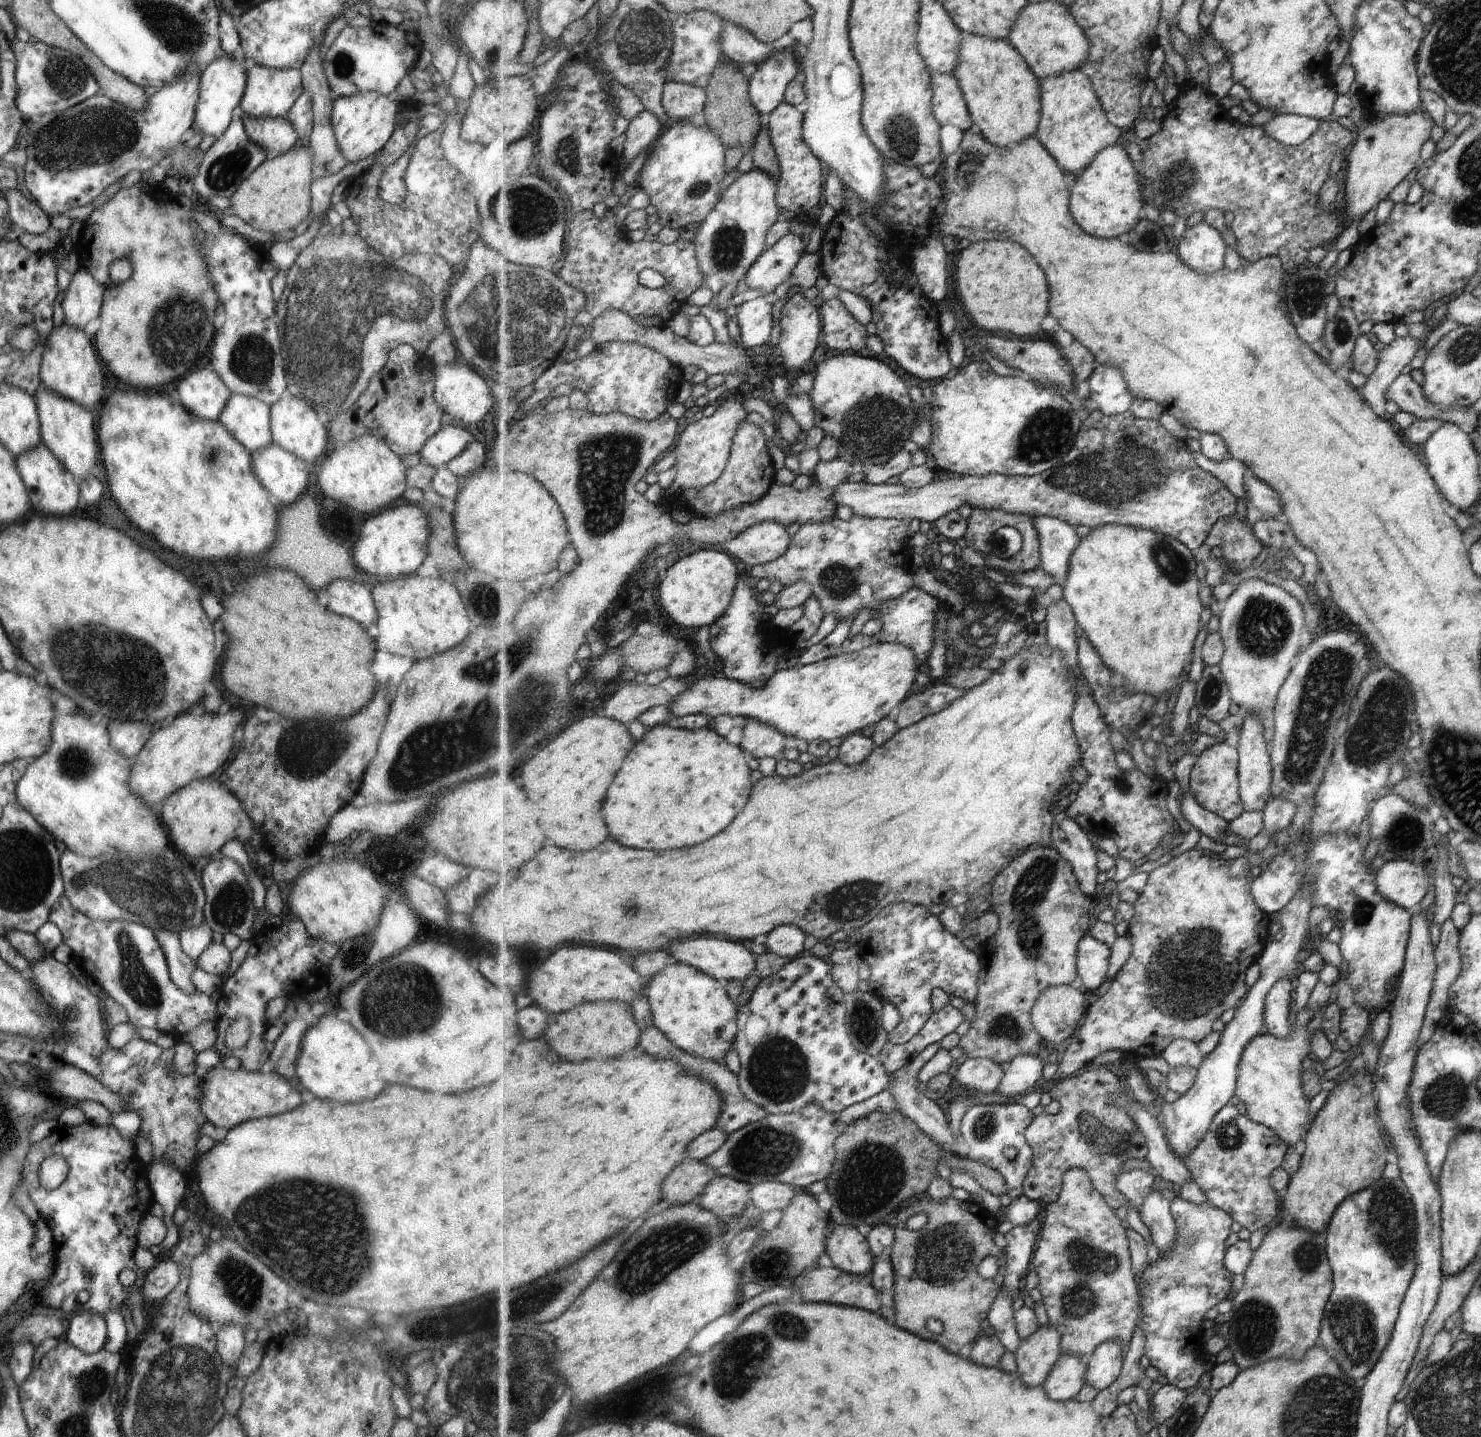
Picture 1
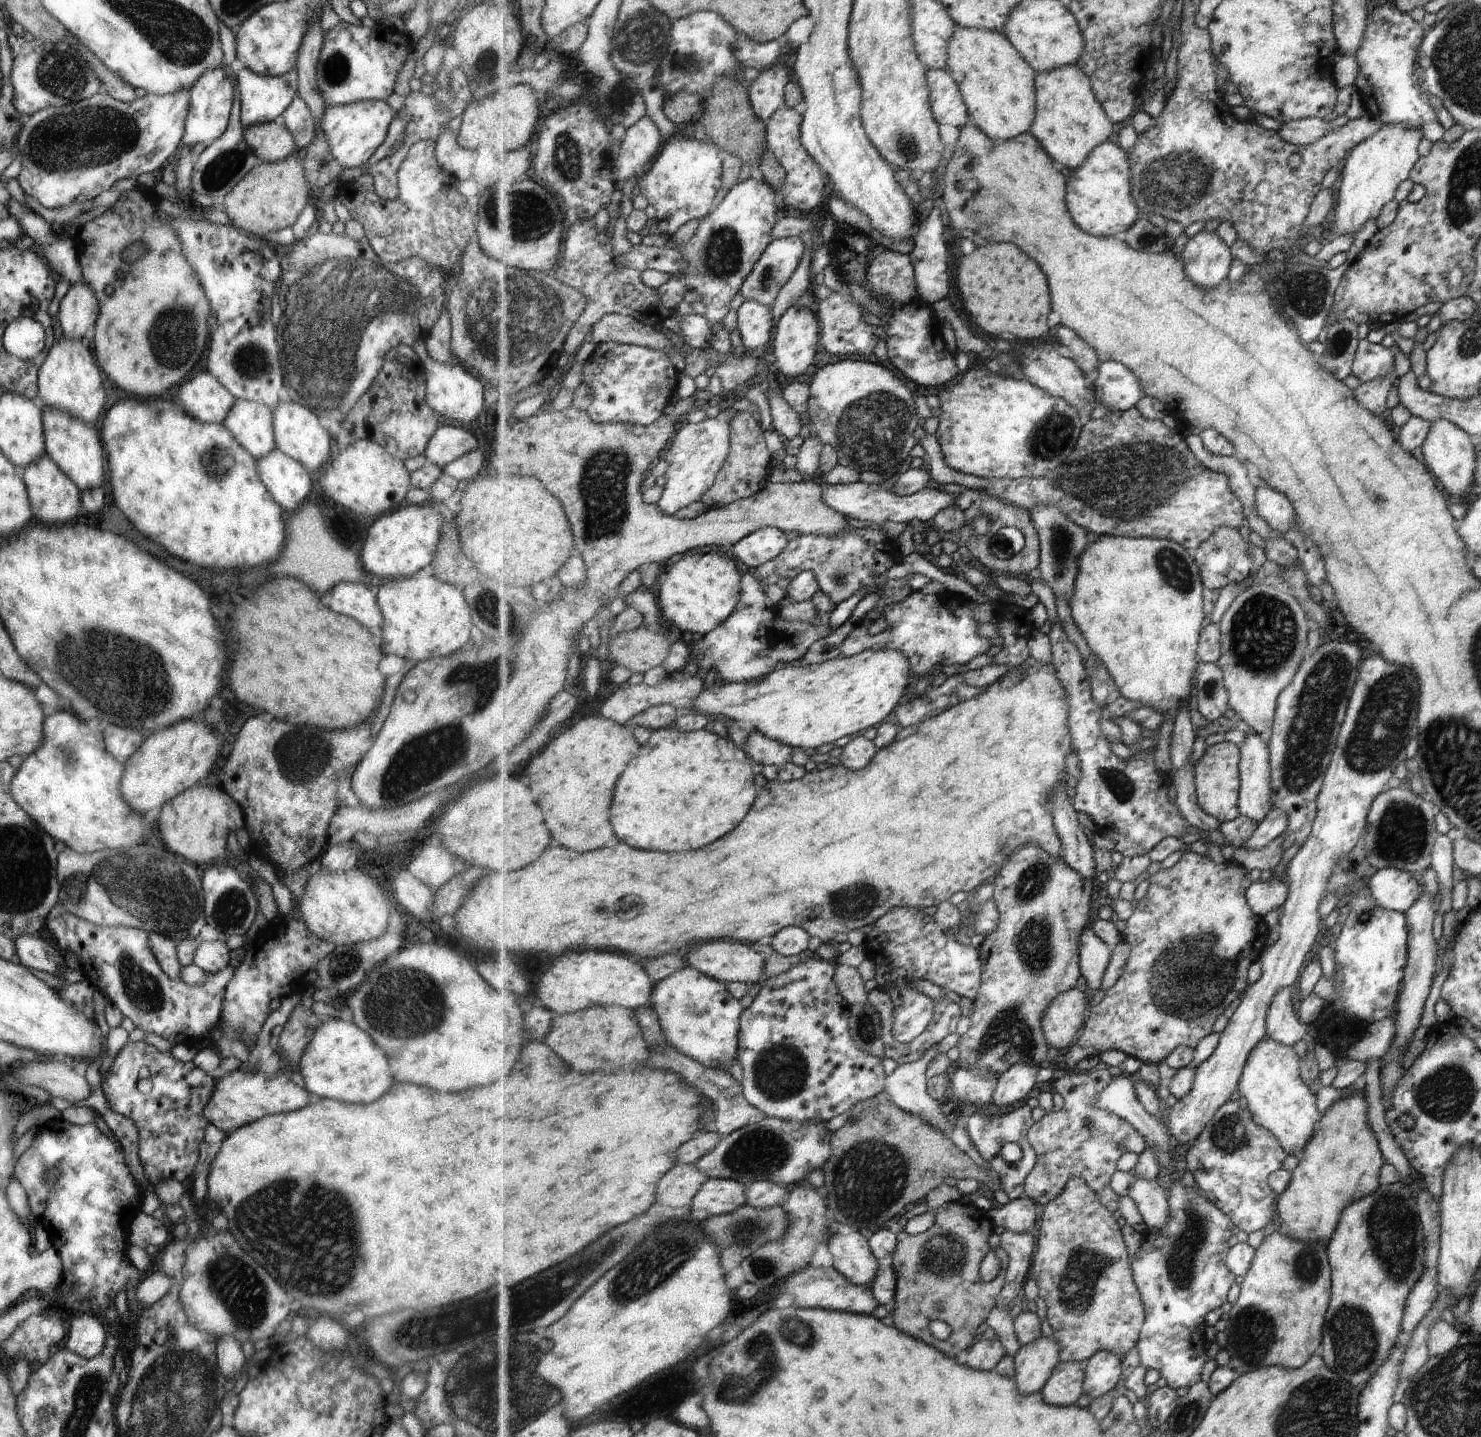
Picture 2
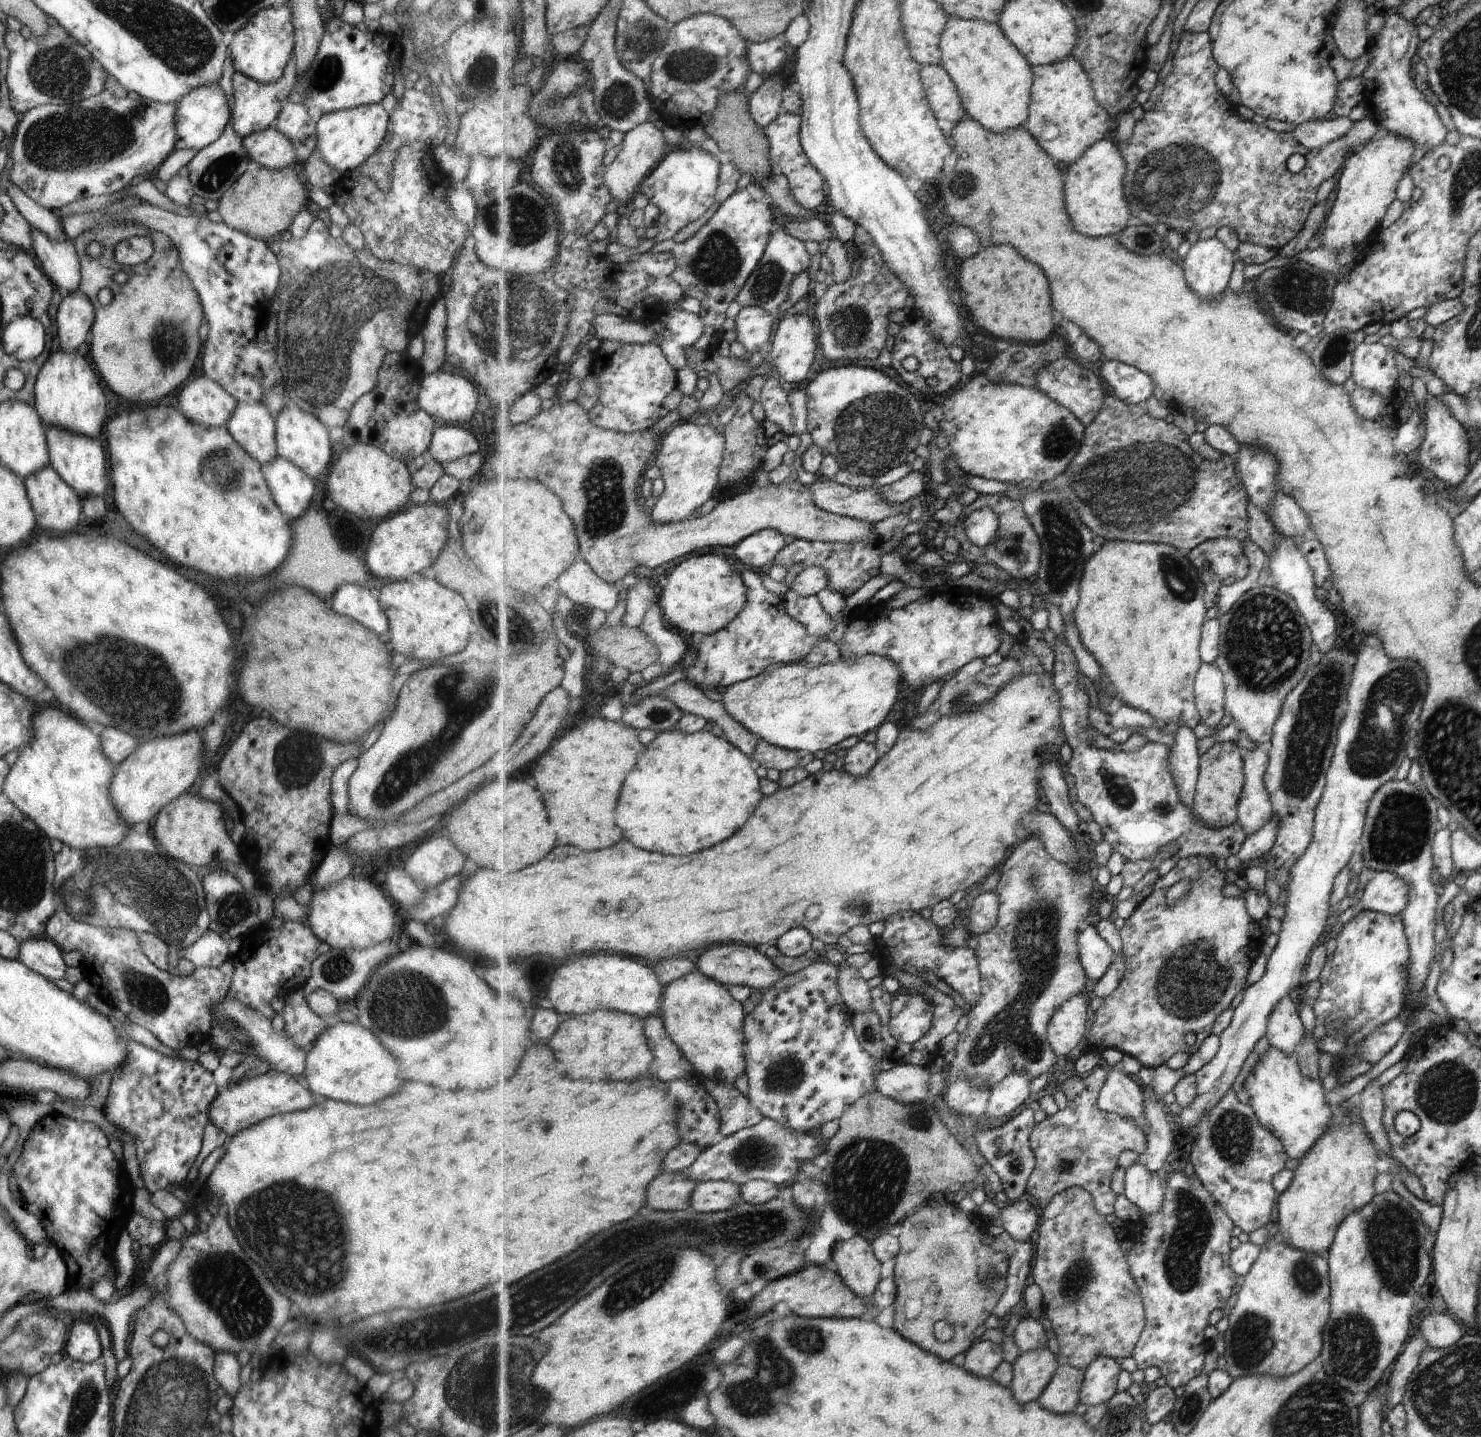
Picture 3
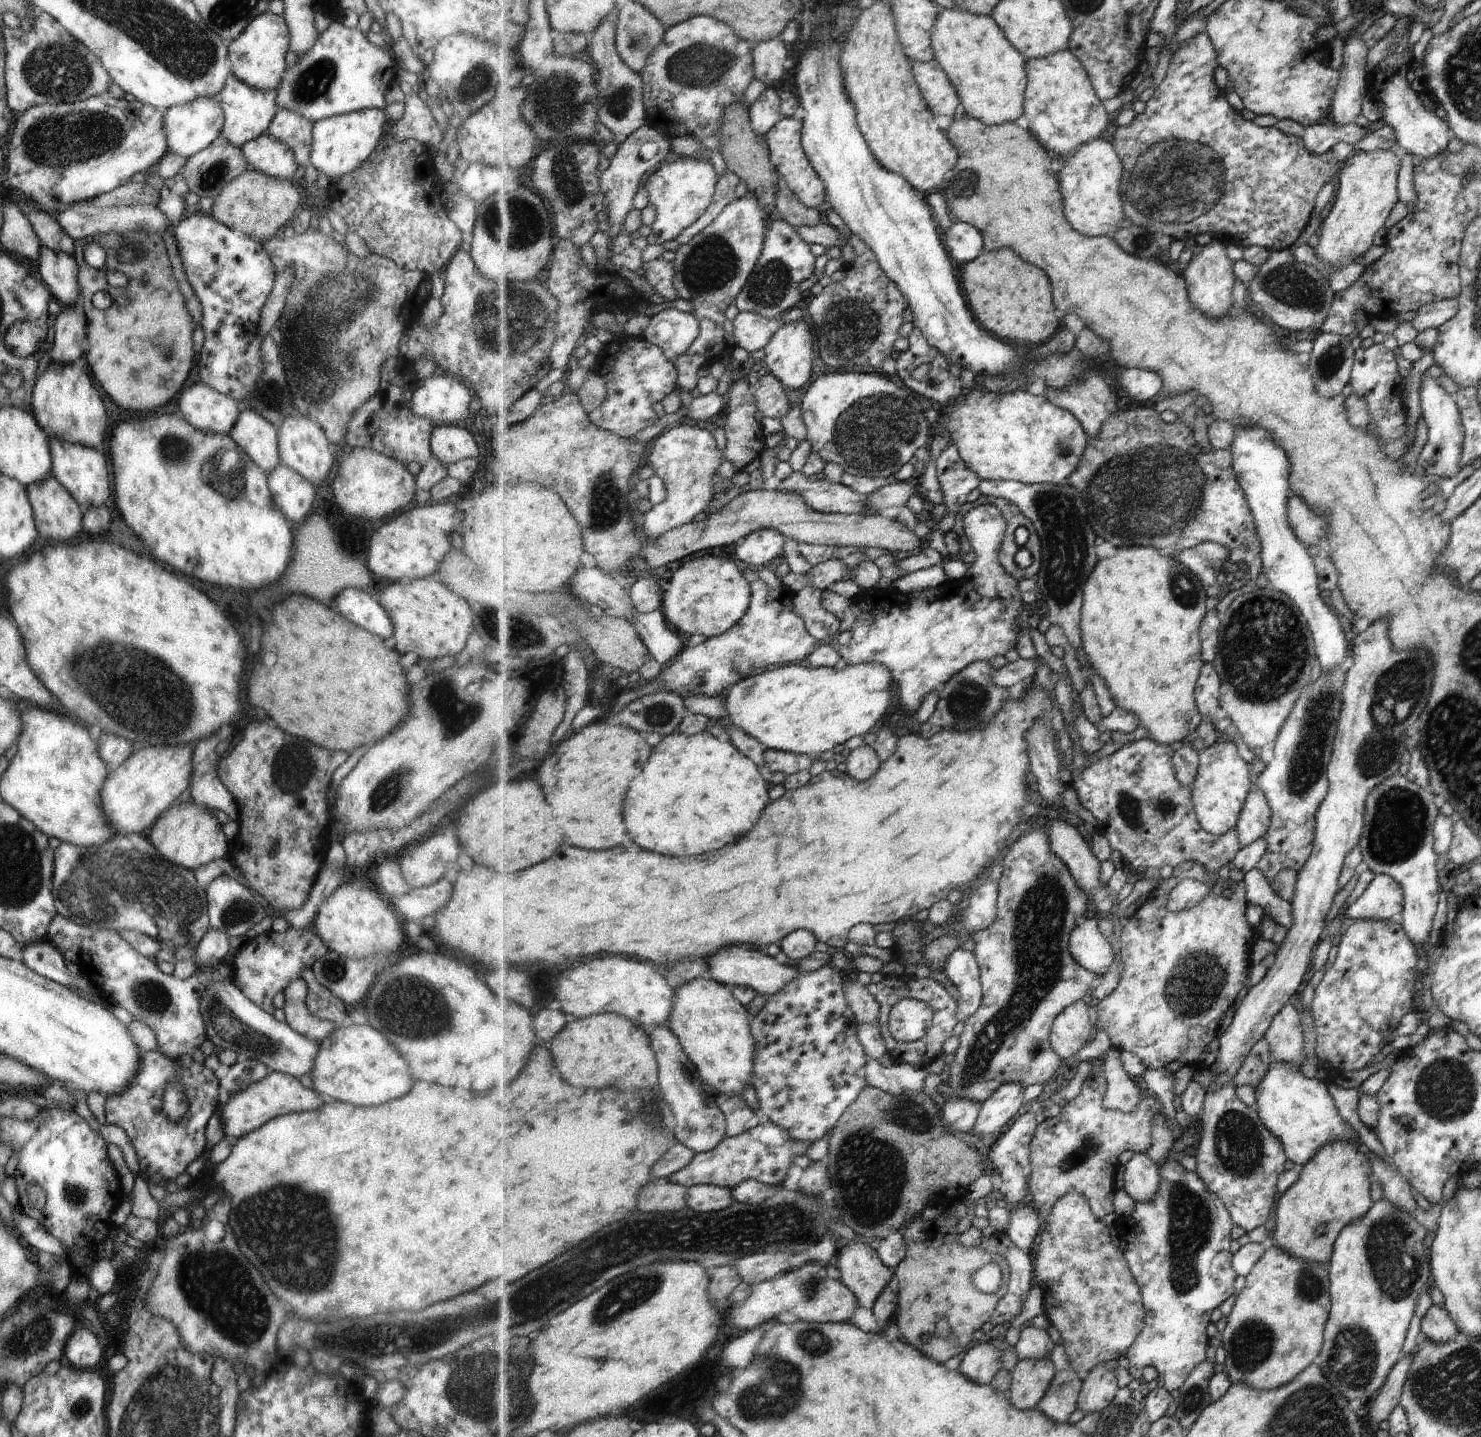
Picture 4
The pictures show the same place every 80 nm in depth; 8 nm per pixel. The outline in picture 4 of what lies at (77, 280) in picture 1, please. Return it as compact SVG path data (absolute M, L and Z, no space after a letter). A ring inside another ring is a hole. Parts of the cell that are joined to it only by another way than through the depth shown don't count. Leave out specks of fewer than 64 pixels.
M63 306L54 320L54 344L50 364L74 364L82 357L82 338L86 337L86 318L82 306Z

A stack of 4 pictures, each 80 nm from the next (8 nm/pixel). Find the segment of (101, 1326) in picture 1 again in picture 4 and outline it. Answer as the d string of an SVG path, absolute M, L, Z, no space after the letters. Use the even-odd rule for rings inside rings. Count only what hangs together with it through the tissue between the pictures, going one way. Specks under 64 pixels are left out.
M78 1325L66 1342L64 1362L79 1369L97 1368L104 1361L102 1347L94 1332Z

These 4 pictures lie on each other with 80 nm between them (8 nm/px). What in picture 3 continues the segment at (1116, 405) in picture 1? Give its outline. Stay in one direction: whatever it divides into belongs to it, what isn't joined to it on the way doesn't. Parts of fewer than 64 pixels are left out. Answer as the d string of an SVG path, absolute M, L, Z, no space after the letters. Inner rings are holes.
M1105 360L1101 368L1101 378L1109 387L1110 393L1126 404L1145 404L1156 394L1154 378L1124 362Z

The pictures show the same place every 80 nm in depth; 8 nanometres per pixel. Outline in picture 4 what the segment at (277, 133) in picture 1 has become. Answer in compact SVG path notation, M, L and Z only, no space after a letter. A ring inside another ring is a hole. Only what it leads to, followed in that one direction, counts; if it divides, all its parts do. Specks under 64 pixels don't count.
M263 133L256 139L246 142L241 150L246 158L248 169L262 172L278 180L293 182L292 178L299 165L288 144L274 140L270 134Z

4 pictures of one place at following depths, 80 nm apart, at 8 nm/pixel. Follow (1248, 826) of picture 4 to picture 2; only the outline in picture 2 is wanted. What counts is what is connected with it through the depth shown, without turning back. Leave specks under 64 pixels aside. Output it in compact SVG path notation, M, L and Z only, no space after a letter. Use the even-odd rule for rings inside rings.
M1250 728L1241 744L1240 808L1253 821L1266 820L1275 807L1273 801L1273 760L1270 745Z

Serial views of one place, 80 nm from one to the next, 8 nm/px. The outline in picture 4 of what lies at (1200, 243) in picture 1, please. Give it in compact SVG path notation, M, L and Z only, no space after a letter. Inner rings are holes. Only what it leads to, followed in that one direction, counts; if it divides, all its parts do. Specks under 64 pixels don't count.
M1214 239L1204 250L1197 254L1190 262L1190 268L1185 272L1185 280L1189 286L1190 297L1194 304L1206 312L1206 316L1220 320L1230 316L1230 310L1235 306L1234 286L1239 281L1234 274L1234 262L1228 256L1227 244L1222 240Z

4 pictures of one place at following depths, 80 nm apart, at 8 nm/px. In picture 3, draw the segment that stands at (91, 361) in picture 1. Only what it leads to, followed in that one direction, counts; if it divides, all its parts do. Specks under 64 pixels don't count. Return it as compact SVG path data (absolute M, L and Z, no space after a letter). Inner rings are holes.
M86 349L74 352L54 352L39 371L33 403L44 426L58 426L82 436L100 439L106 420L106 398L100 388L100 380L90 366Z

